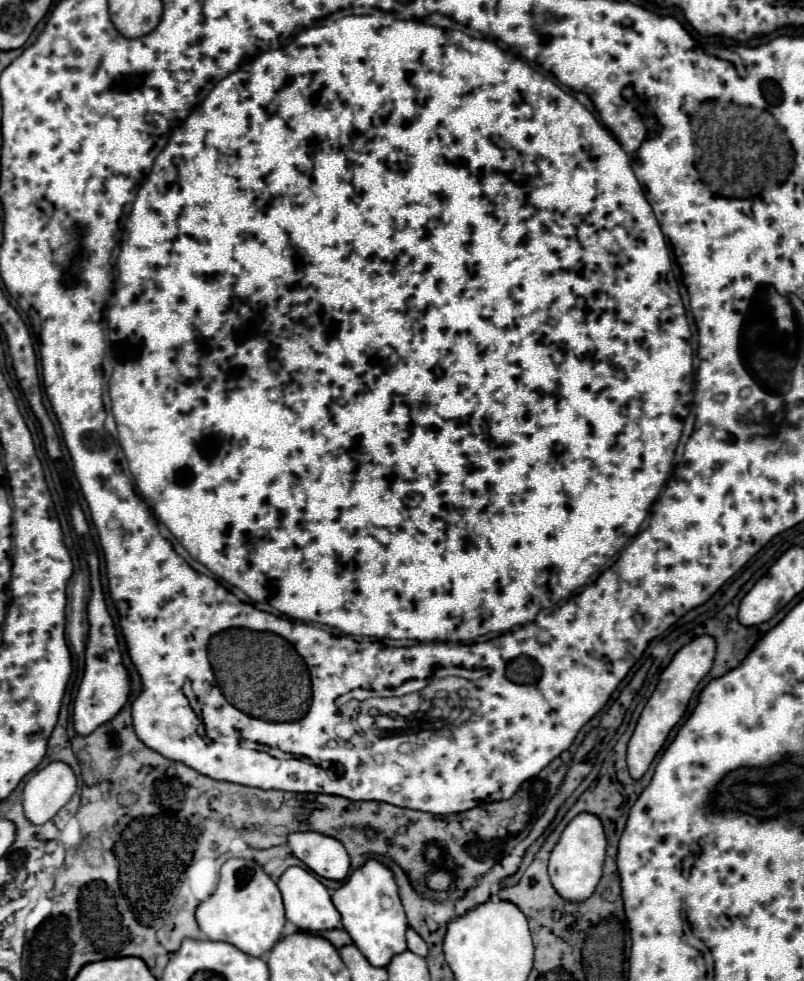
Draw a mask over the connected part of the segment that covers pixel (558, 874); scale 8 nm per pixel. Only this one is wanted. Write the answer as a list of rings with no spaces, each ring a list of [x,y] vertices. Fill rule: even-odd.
[[[580,812],[562,832],[558,844],[554,846],[550,854],[550,880],[552,886],[562,894],[562,898],[570,898],[574,902],[582,898],[590,898],[594,892],[600,876],[602,876],[602,866],[604,866],[604,854],[606,854],[606,836],[602,822],[596,814],[590,812]]]

